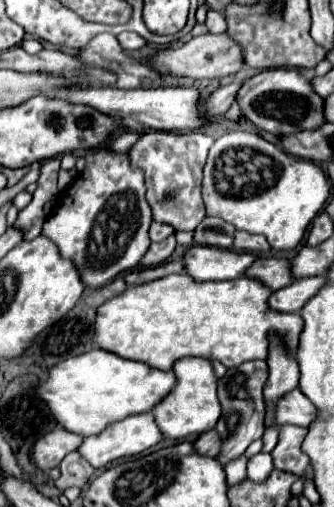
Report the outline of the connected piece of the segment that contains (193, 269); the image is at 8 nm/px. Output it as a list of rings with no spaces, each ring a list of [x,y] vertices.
[[[192,246],[184,256],[186,272],[198,282],[240,278],[254,260],[254,254],[214,246]]]

